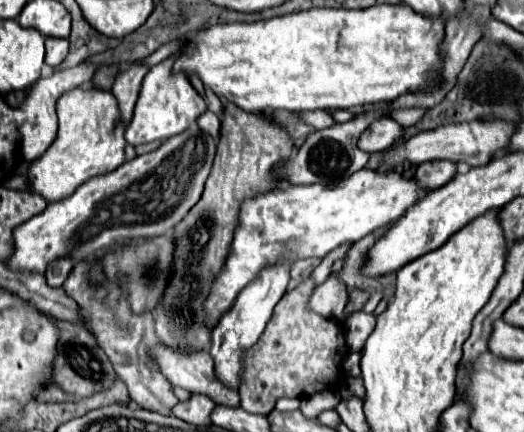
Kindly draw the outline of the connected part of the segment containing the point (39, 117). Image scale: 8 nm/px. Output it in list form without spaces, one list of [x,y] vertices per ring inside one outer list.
[[[80,63],[72,69],[62,69],[62,71],[56,71],[52,77],[48,79],[38,79],[38,83],[28,91],[26,99],[22,101],[20,109],[22,109],[22,121],[18,125],[18,133],[22,137],[22,143],[20,143],[20,155],[24,161],[34,161],[38,159],[38,155],[42,155],[50,143],[54,141],[54,135],[56,135],[56,129],[58,129],[58,123],[56,123],[56,99],[60,95],[64,95],[66,91],[70,89],[76,89],[78,85],[86,85],[90,83],[92,75],[94,75],[96,67],[94,65],[88,65],[88,63]]]

